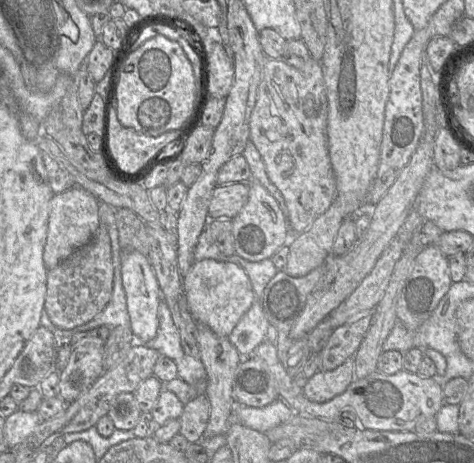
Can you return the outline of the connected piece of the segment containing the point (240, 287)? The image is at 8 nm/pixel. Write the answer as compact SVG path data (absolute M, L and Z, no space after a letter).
M204 259L194 262L183 278L187 305L193 318L209 327L220 337L228 337L242 316L255 301L252 284L246 272L237 264Z

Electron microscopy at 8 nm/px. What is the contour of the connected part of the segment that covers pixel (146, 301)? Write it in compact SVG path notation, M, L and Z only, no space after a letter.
M136 250L122 252L121 273L131 330L137 338L148 342L155 338L159 327L158 307L162 295L157 278L148 258Z

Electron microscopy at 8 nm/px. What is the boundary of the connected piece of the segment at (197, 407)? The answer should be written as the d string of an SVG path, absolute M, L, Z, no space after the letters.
M200 393L184 405L179 417L179 434L189 443L197 443L203 438L210 417L210 402L205 393Z

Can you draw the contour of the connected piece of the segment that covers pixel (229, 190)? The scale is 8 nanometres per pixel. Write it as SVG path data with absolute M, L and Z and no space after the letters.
M237 182L217 185L211 195L209 219L234 218L248 200L249 183Z

